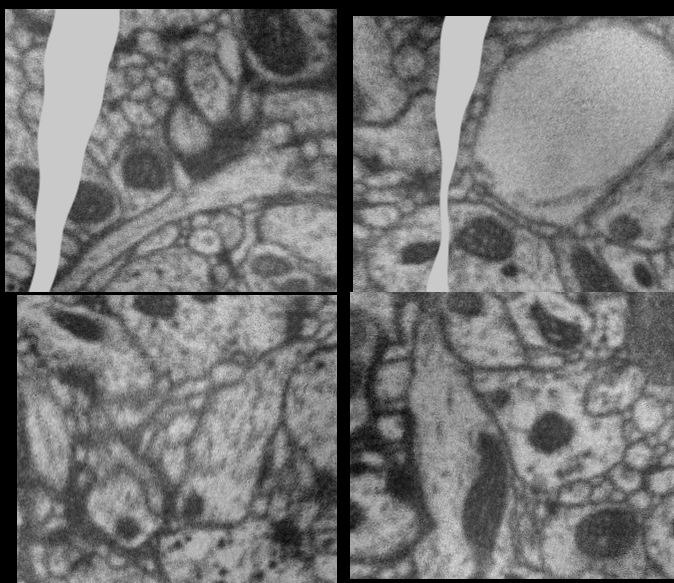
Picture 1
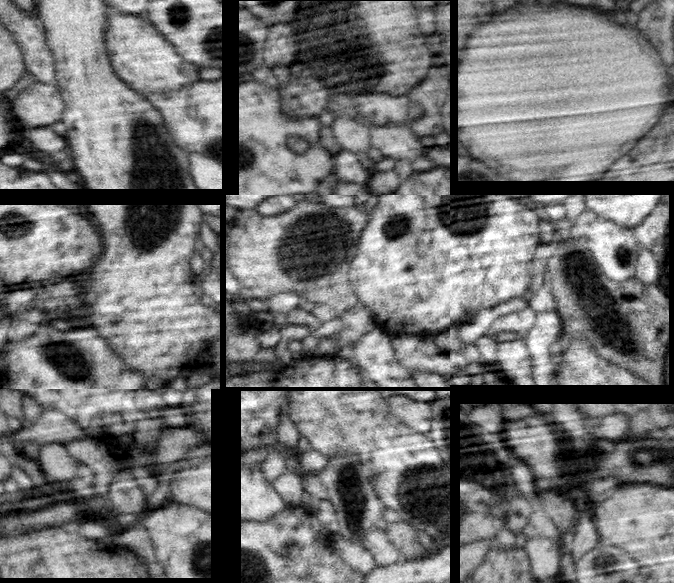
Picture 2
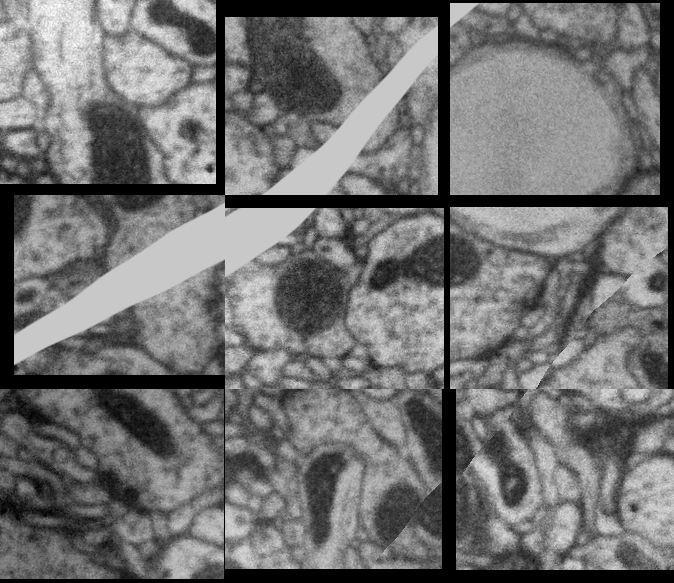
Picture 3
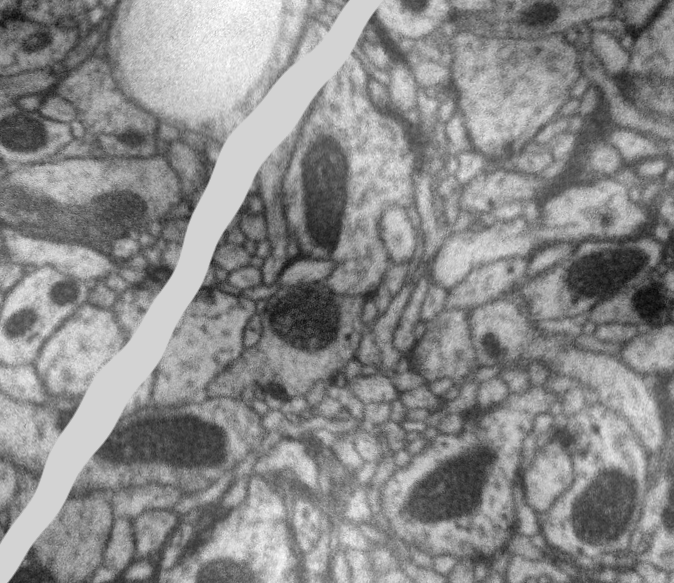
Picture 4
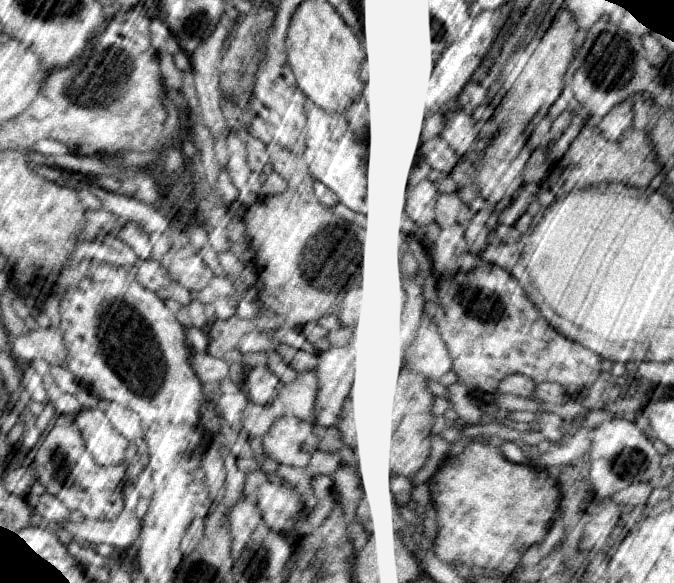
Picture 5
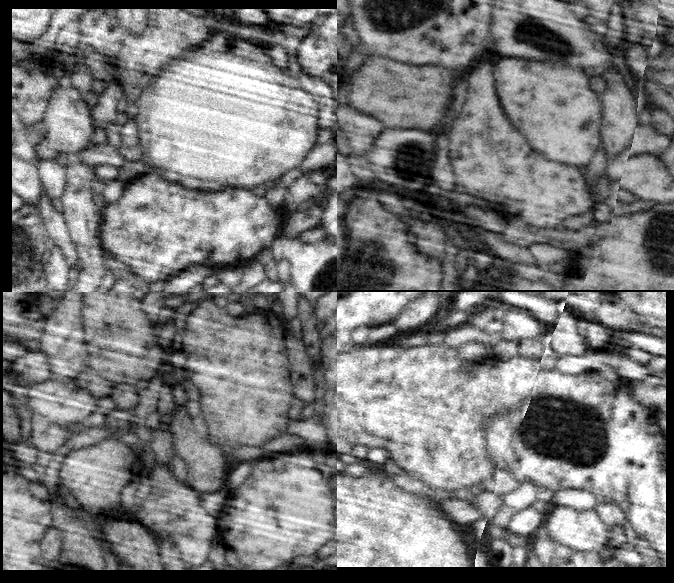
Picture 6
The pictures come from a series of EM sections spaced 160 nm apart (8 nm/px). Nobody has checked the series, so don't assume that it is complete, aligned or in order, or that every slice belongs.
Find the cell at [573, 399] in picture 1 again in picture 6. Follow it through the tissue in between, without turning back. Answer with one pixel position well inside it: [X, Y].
[644, 175]

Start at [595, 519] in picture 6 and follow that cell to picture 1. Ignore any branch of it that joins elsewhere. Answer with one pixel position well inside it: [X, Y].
[229, 447]

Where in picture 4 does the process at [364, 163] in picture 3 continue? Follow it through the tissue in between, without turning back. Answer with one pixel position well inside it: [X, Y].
[189, 167]

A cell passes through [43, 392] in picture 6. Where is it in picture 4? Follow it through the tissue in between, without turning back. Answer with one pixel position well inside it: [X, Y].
[488, 281]

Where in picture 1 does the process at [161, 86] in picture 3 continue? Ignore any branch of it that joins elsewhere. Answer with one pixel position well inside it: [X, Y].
[479, 329]

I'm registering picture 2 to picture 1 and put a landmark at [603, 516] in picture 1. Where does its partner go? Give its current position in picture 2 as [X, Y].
[304, 224]

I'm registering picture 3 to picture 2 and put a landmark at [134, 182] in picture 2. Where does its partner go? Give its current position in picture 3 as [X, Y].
[99, 179]

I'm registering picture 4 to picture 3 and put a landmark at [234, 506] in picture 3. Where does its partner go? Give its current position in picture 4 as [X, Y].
[521, 456]

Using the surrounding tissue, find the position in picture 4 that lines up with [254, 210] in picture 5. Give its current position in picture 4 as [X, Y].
[290, 395]

